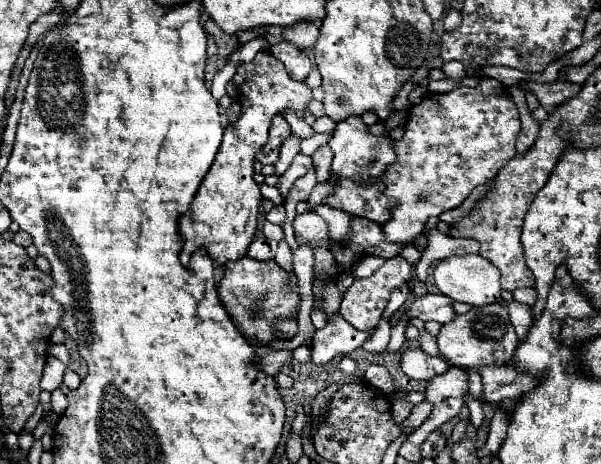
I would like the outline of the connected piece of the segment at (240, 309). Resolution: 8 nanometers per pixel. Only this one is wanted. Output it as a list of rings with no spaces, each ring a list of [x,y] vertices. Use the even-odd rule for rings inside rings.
[[[241,258],[235,262],[229,262],[225,266],[225,276],[221,280],[219,298],[229,312],[229,316],[235,320],[237,328],[251,338],[253,346],[257,348],[257,354],[261,358],[259,368],[263,368],[267,374],[275,376],[281,370],[281,364],[291,358],[291,350],[271,350],[267,344],[277,340],[273,332],[273,324],[283,316],[297,316],[297,304],[299,304],[299,292],[295,274],[287,274],[275,266],[273,260],[257,262],[253,258]]]

